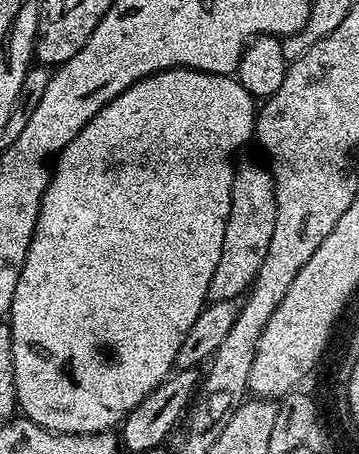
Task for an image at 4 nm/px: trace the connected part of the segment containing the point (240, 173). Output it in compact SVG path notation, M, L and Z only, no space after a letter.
M239 161L232 180L232 204L228 212L228 224L224 228L224 248L220 248L220 264L212 272L212 284L208 284L210 302L232 302L241 299L254 283L264 256L268 256L268 244L272 244L272 228L276 228L276 192L274 175L269 165Z

